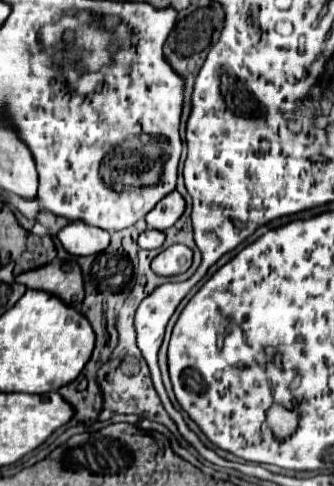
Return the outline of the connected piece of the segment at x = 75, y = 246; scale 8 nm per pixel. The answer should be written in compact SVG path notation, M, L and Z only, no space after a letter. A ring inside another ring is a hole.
M72 221L58 233L58 239L72 255L94 255L108 247L110 233L82 221Z

